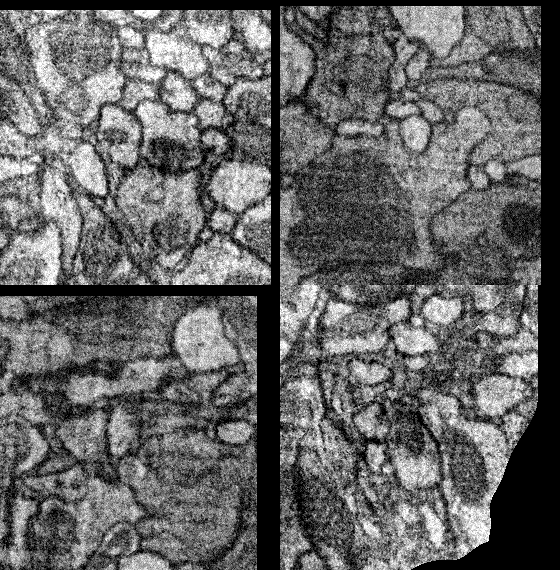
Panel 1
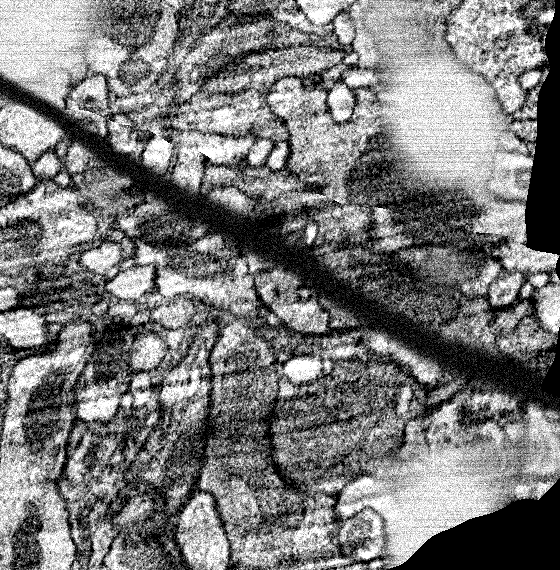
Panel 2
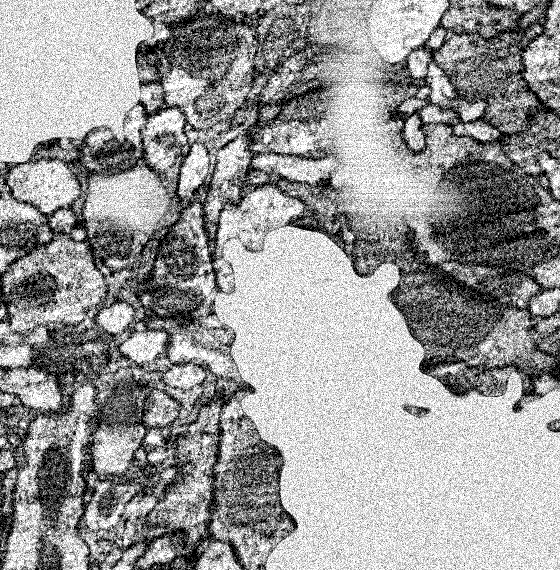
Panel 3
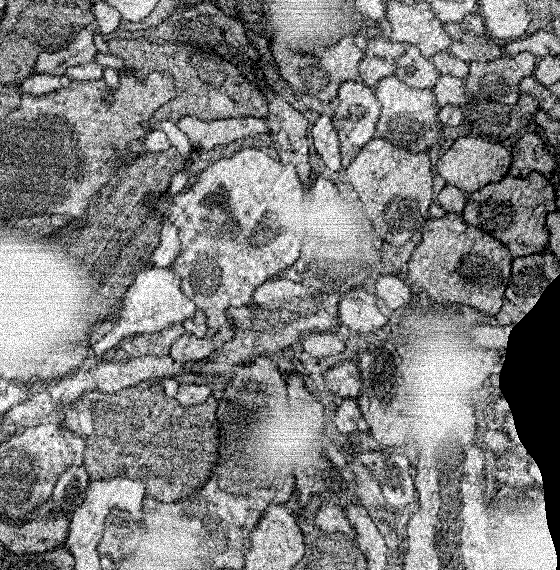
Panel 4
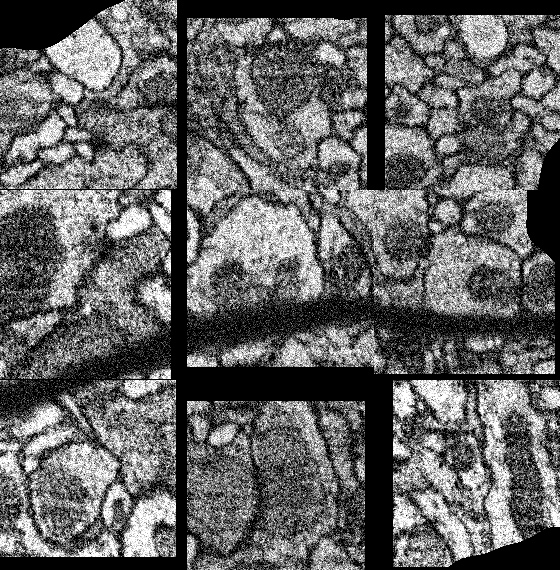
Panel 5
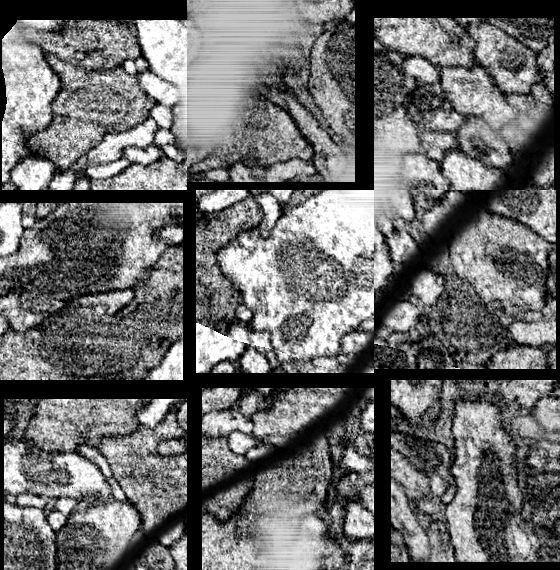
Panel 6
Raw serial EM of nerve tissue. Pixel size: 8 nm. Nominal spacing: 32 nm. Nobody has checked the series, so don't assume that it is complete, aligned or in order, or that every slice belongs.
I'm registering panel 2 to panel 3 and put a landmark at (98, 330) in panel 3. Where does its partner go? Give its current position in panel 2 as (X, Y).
(87, 270)

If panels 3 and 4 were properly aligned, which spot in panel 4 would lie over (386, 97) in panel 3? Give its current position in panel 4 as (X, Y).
(139, 56)

